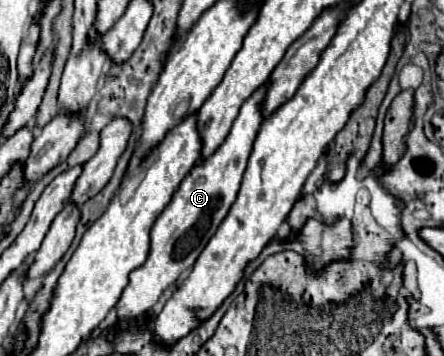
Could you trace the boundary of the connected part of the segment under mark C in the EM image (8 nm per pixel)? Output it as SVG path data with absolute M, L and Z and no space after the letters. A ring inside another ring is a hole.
M260 85L240 107L240 113L224 139L224 143L208 157L202 157L190 173L182 179L178 191L174 193L172 201L166 205L158 221L154 223L150 231L152 247L146 263L130 273L130 283L124 289L116 309L118 309L118 323L124 319L134 319L138 315L146 315L146 311L152 309L152 305L158 301L158 297L168 289L170 283L174 283L182 271L188 271L194 267L194 261L198 259L198 253L206 247L206 241L216 233L218 225L224 221L226 213L230 211L232 203L236 201L242 175L246 171L246 163L250 157L250 149L254 143L254 137L258 135L258 129L264 121L262 115L262 103L266 99L268 85Z

